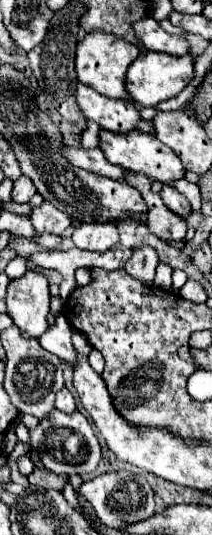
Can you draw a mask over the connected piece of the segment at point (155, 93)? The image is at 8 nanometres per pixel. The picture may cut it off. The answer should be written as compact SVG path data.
M145 53L139 55L129 71L127 71L127 91L131 93L131 97L143 105L143 107L153 107L165 99L171 99L175 95L179 95L195 77L195 65L193 65L193 57L191 55L183 55L183 57L175 57L175 55L167 55L167 53Z

